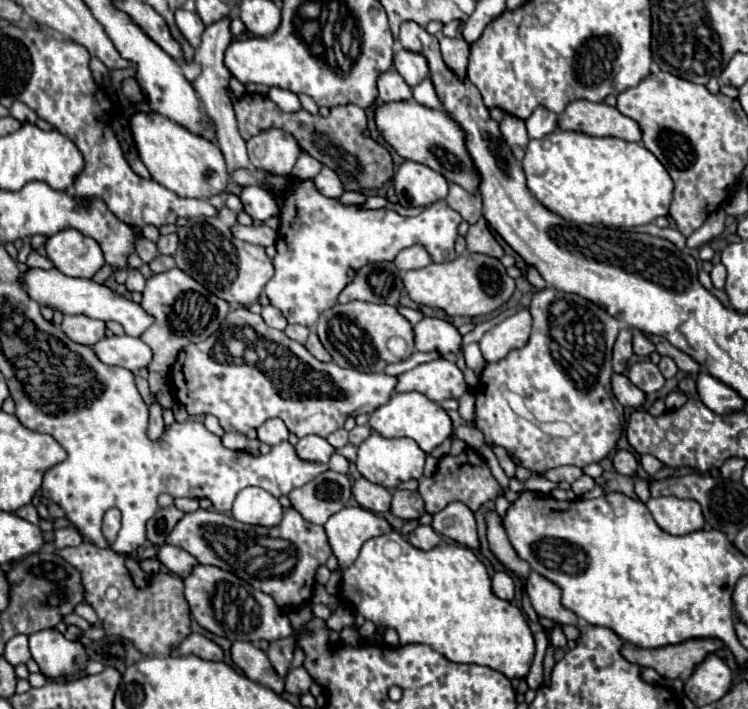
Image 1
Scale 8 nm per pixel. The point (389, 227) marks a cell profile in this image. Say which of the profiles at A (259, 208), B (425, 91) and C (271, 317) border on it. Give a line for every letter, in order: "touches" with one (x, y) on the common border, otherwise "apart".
A: touches (280, 203)
B: apart
C: touches (280, 311)

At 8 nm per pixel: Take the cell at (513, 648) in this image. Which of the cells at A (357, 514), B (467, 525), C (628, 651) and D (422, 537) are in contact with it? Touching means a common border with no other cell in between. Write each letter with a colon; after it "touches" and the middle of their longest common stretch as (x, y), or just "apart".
A: touches (359, 551)
B: touches (463, 545)
C: apart
D: touches (419, 547)

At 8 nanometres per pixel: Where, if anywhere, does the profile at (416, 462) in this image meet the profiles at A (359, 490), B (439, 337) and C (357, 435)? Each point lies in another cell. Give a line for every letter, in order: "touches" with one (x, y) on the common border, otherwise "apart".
A: touches (375, 483)
B: apart
C: touches (364, 438)

